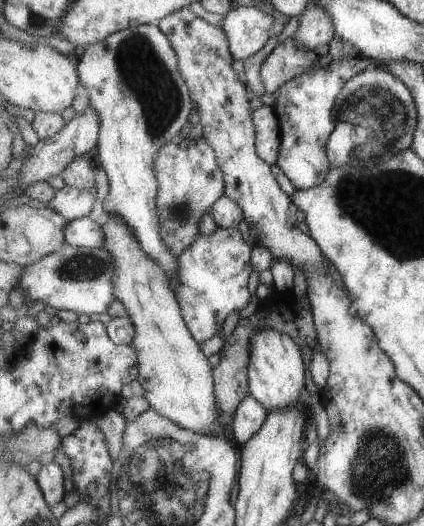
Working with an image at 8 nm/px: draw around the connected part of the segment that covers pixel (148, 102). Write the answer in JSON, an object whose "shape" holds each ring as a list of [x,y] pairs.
{"shape":[[[158,23],[146,24],[110,34],[105,40],[85,48],[80,56],[78,74],[80,82],[88,91],[89,104],[99,112],[101,120],[98,140],[97,166],[101,167],[109,182],[109,190],[104,200],[104,213],[117,216],[135,230],[135,238],[143,244],[143,250],[163,266],[171,285],[175,285],[175,276],[179,272],[179,259],[170,246],[163,240],[161,216],[159,216],[159,181],[155,172],[155,158],[173,137],[179,135],[194,112],[193,98],[187,80],[179,70],[179,56],[170,38],[161,30]]]}

